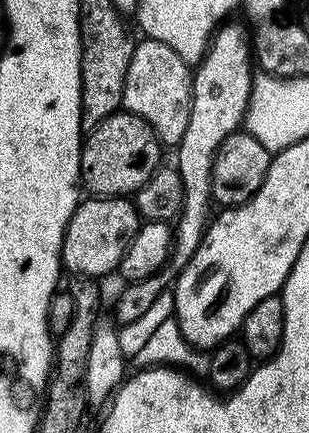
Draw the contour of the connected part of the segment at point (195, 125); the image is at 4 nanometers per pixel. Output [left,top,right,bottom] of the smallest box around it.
[115,22,253,323]

